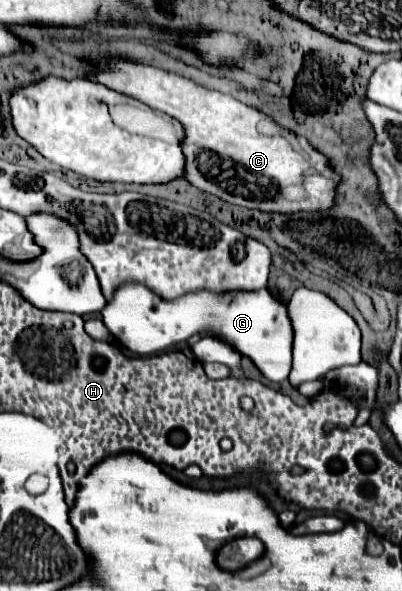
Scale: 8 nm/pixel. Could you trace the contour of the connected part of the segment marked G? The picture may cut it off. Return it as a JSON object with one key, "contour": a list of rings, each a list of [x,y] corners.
{"contour":[[[122,284],[114,298],[102,310],[102,322],[112,336],[130,352],[148,356],[170,348],[170,344],[186,342],[190,336],[210,330],[218,332],[240,354],[248,356],[264,378],[270,382],[284,382],[292,364],[292,326],[288,320],[288,308],[274,298],[266,288],[258,292],[194,292],[176,300],[162,300],[142,284]]]}

